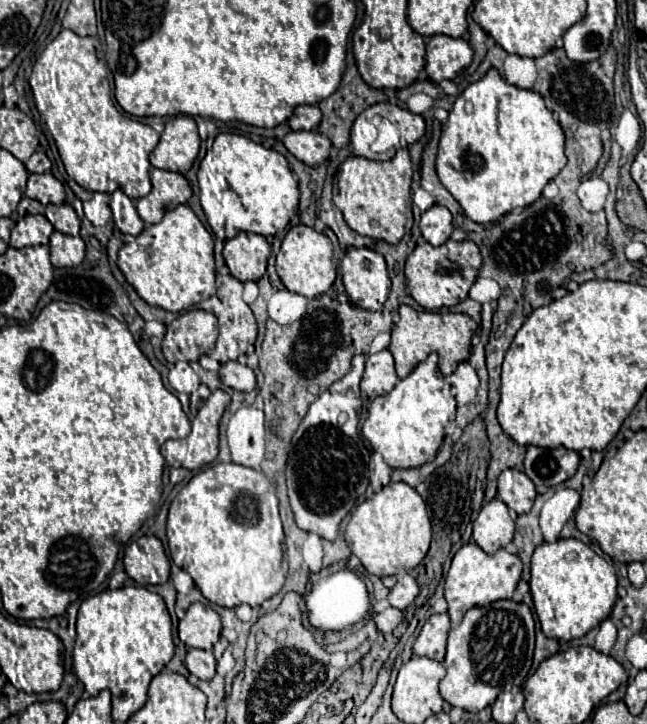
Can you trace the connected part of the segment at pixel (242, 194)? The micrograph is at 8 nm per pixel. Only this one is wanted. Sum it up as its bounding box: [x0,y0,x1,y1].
[199,134,299,240]

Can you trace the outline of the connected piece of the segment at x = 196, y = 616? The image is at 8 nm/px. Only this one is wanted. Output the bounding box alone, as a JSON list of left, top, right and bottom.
[179,602,221,652]

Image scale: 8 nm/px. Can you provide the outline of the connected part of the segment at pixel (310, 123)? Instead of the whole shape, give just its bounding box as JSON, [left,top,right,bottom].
[289,106,321,132]

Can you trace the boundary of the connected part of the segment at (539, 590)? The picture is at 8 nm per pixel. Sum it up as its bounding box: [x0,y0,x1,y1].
[529,538,617,640]

